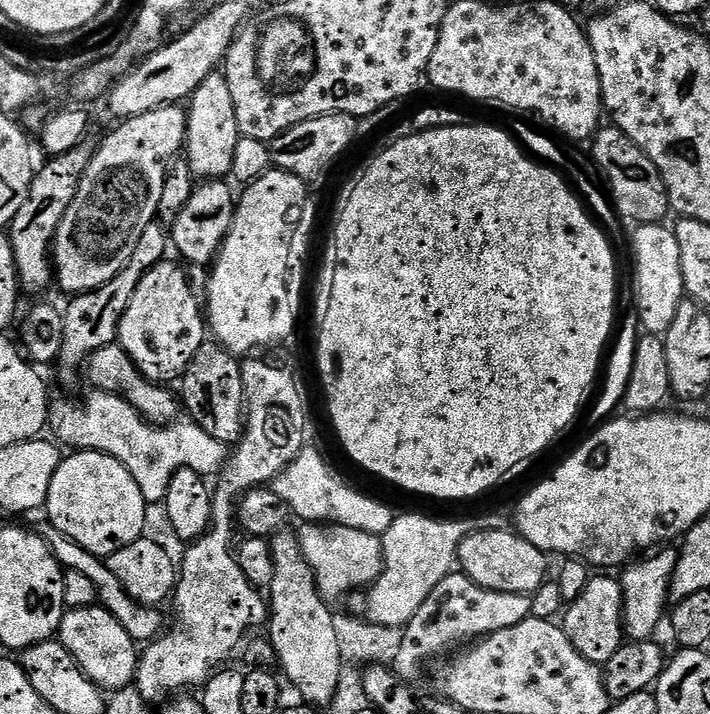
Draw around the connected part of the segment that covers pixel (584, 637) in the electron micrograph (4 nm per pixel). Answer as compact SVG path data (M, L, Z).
M596 574L589 579L586 590L574 598L572 604L567 605L562 613L562 627L566 638L590 662L603 666L610 662L611 656L626 643L626 633L624 631L624 589L620 587L619 579L612 574Z

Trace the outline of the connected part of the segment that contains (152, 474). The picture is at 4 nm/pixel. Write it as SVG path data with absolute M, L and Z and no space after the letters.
M92 390L89 393L84 402L62 396L53 397L49 403L49 421L52 430L55 430L57 436L71 449L105 453L114 457L119 464L126 466L127 472L138 482L144 501L150 506L163 505L166 494L170 490L170 478L174 478L178 470L189 468L202 477L212 478L219 474L228 463L229 445L218 442L218 438L210 438L210 434L206 434L202 426L191 422L185 422L185 424L173 422L163 426L151 424L121 396L99 390Z

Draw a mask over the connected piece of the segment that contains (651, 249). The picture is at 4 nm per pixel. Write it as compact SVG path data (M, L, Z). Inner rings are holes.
M663 223L642 224L632 236L632 260L636 263L636 277L632 292L636 295L636 316L645 333L663 337L670 330L678 306L686 299L682 282L682 253L678 251L678 238L671 227Z

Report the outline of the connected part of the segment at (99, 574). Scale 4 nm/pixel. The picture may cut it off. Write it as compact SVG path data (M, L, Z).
M45 523L43 527L39 529L40 536L48 543L48 549L52 551L56 561L60 563L61 569L77 572L83 574L86 578L90 578L90 582L94 582L96 587L99 607L105 608L110 614L114 614L114 618L118 618L118 622L122 622L122 630L126 630L126 634L130 634L132 640L151 642L161 635L161 609L159 607L139 604L128 593L126 586L122 586L122 582L118 582L118 578L114 578L114 573L108 569L107 563L101 557L90 554L90 550L82 550L82 546L78 546L78 542L74 542L66 534L62 534L62 530L58 530L53 524Z

